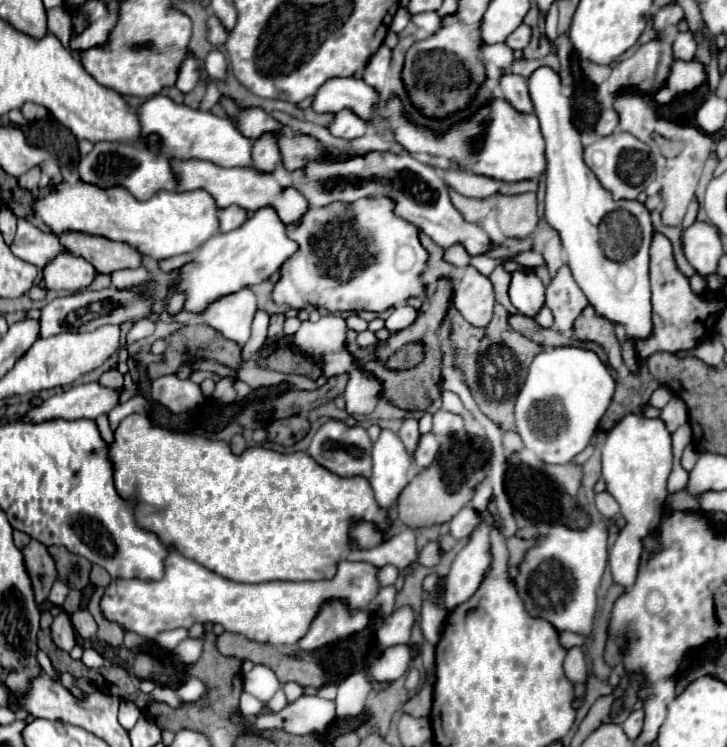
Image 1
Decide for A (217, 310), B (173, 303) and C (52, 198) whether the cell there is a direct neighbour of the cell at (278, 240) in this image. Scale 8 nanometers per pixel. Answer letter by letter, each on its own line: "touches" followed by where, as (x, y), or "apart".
A: touches (223, 295)
B: touches (186, 297)
C: touches (205, 241)

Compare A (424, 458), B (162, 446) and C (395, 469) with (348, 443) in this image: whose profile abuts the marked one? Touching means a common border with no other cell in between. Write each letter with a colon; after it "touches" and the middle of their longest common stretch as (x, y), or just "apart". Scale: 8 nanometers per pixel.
A: apart
B: touches (331, 471)
C: touches (371, 461)

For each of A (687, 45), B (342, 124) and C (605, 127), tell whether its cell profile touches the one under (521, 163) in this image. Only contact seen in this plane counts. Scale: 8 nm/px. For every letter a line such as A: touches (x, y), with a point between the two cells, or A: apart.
A: apart
B: touches (355, 114)
C: apart

